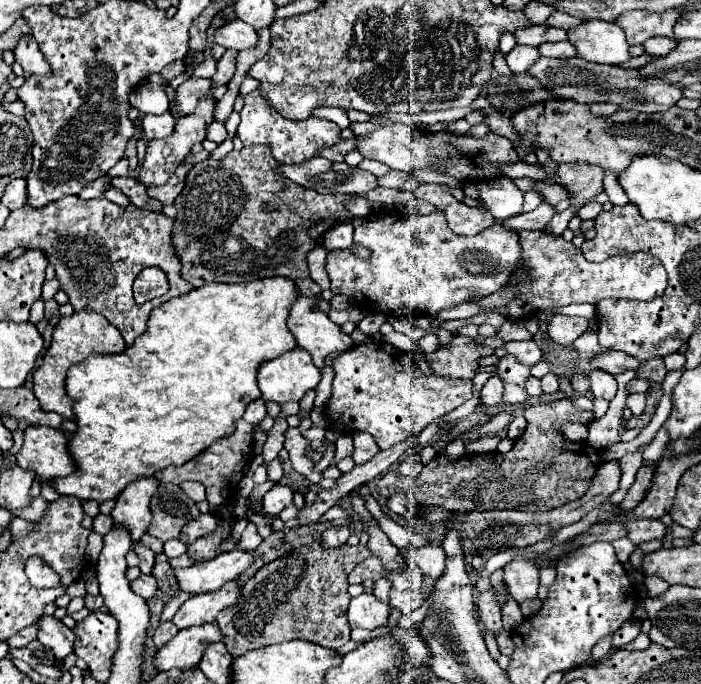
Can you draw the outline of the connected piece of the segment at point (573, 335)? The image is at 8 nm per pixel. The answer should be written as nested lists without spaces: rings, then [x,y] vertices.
[[[554,315],[548,323],[548,337],[558,345],[572,345],[588,327],[586,317]]]

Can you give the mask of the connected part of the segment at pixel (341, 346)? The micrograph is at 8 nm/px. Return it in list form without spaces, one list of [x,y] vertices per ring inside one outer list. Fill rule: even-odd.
[[[300,297],[294,301],[288,315],[288,329],[296,337],[298,345],[306,349],[318,369],[330,353],[340,353],[354,347],[354,341],[336,323],[328,319],[318,307],[320,297]]]

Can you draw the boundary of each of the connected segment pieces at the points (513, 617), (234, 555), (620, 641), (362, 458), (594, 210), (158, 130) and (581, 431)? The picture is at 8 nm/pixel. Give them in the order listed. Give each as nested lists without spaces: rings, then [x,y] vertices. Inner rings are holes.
[[[508,597],[508,601],[502,607],[502,621],[504,621],[504,631],[508,631],[508,633],[514,631],[524,621],[520,605],[512,597]]]
[[[232,549],[228,553],[220,553],[212,561],[194,563],[186,569],[174,569],[178,585],[186,593],[210,593],[218,591],[224,583],[236,581],[254,561],[254,553]]]
[[[634,617],[630,621],[626,621],[614,635],[612,635],[612,647],[624,647],[628,645],[632,639],[636,639],[640,635],[640,621]]]
[[[354,431],[352,437],[354,437],[354,447],[356,447],[352,453],[352,459],[356,465],[364,465],[366,461],[370,461],[370,457],[374,457],[378,453],[376,439],[370,433]]]
[[[590,201],[590,203],[586,203],[586,205],[578,211],[578,217],[580,217],[580,219],[596,219],[600,211],[602,211],[602,205],[596,203],[596,201]]]
[[[166,111],[162,115],[144,115],[142,127],[144,127],[146,139],[156,139],[156,137],[166,139],[174,131],[176,119],[174,119],[174,115],[170,115],[170,111]]]
[[[567,423],[562,427],[562,433],[572,442],[585,442],[588,438],[588,428],[581,423]]]

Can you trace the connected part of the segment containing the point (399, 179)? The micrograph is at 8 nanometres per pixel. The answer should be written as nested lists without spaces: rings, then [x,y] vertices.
[[[391,170],[386,175],[378,177],[378,184],[384,188],[398,189],[410,176],[409,173],[403,171]]]

